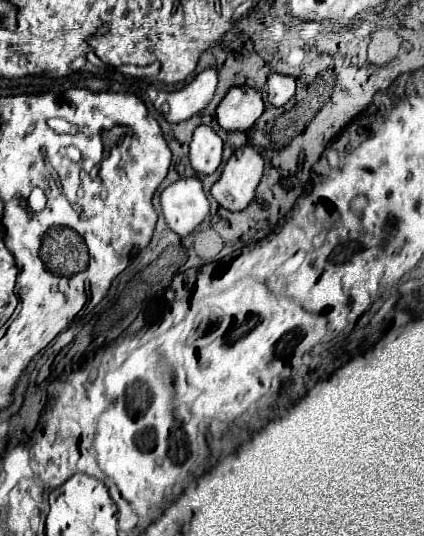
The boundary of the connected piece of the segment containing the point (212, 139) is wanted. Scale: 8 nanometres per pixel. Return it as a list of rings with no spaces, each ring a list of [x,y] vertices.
[[[200,124],[194,130],[190,142],[190,164],[198,174],[212,174],[222,164],[222,138],[212,130],[212,126]]]

